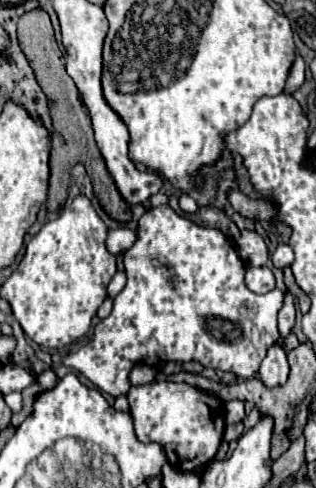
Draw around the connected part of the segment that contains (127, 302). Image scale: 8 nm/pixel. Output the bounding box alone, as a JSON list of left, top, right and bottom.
[64,205,284,397]

